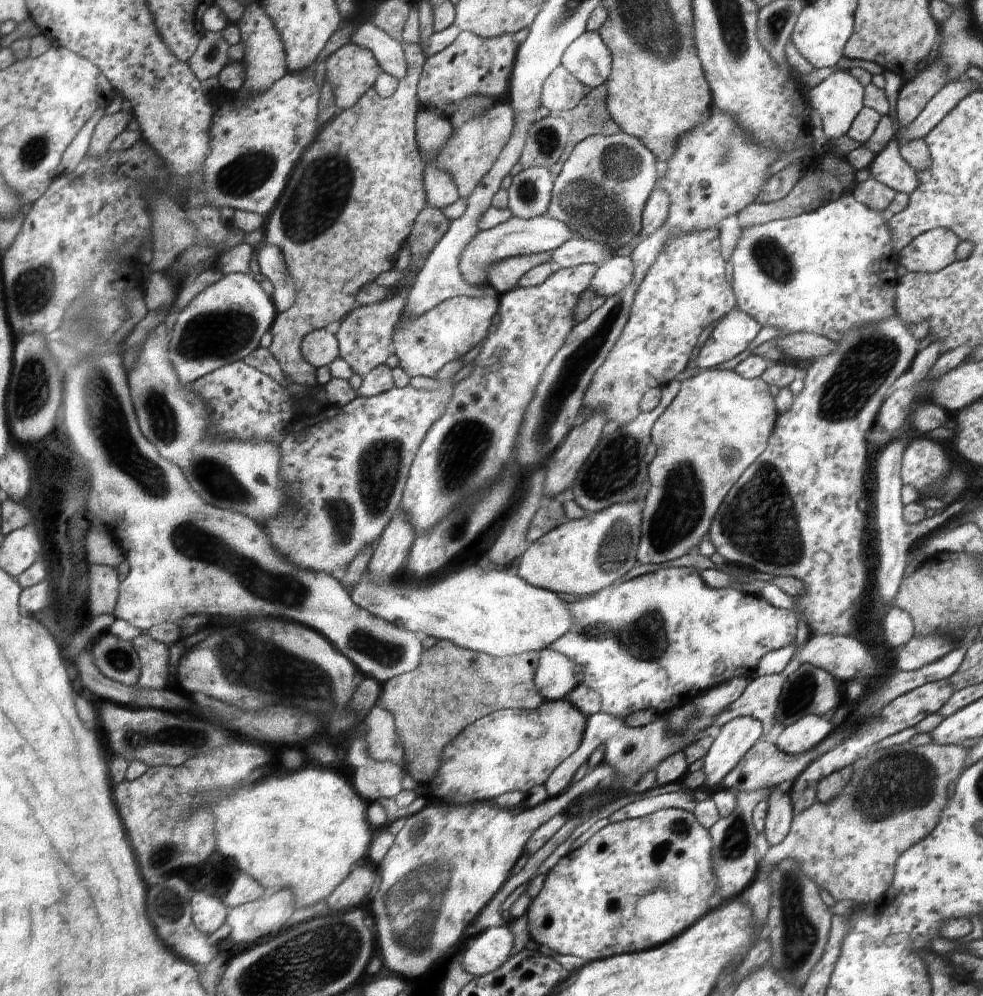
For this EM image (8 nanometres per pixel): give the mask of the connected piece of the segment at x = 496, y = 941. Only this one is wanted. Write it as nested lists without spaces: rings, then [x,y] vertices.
[[[506,924],[492,927],[468,941],[461,965],[472,976],[484,976],[500,969],[513,956],[512,950],[514,938]]]

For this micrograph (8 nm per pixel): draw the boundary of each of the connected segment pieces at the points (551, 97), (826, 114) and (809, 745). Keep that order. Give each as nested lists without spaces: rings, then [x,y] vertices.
[[[561,65],[545,82],[541,104],[551,114],[560,115],[576,108],[584,98],[582,83]]]
[[[837,70],[814,87],[806,96],[808,106],[818,110],[824,136],[844,137],[863,107],[865,87],[848,70]]]
[[[806,714],[800,721],[784,728],[775,744],[786,754],[804,754],[831,736],[834,726],[829,715]]]

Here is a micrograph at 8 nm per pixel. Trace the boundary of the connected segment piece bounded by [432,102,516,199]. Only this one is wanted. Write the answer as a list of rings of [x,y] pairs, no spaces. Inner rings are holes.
[[[495,102],[490,110],[482,116],[464,122],[460,128],[451,124],[450,138],[438,154],[432,158],[440,170],[445,170],[453,178],[457,190],[462,198],[468,198],[478,184],[489,174],[490,169],[496,164],[505,146],[512,136],[513,126],[516,124],[516,112],[508,103]]]

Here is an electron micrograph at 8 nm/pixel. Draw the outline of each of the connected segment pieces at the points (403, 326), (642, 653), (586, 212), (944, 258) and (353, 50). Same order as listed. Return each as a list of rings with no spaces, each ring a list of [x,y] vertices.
[[[457,296],[437,304],[430,312],[416,320],[402,318],[399,320],[400,324],[397,324],[392,341],[392,353],[398,356],[398,367],[410,377],[424,376],[436,379],[438,372],[448,362],[462,359],[488,336],[488,328],[492,328],[490,324],[496,310],[496,297]]]
[[[666,566],[628,581],[616,582],[614,586],[585,595],[570,606],[573,606],[577,624],[549,649],[558,650],[566,658],[580,663],[584,668],[582,684],[600,692],[600,713],[622,719],[640,710],[668,714],[708,689],[733,678],[752,677],[769,653],[793,644],[799,625],[799,618],[793,611],[771,604],[751,592],[710,587],[695,568],[683,566]]]
[[[618,132],[612,135],[593,135],[585,138],[573,149],[572,156],[568,158],[552,187],[552,198],[546,215],[565,222],[571,229],[588,238],[588,230],[600,230],[602,238],[594,242],[602,243],[613,255],[618,248],[630,244],[638,232],[640,232],[640,214],[644,204],[648,204],[648,194],[654,190],[656,184],[656,168],[654,168],[653,151],[648,152],[649,147],[640,138],[634,135]]]
[[[942,227],[928,230],[899,252],[902,266],[908,270],[908,273],[938,273],[957,260],[957,247],[961,241],[953,230],[946,230]]]
[[[352,43],[341,46],[326,59],[325,80],[332,86],[335,102],[342,111],[356,105],[362,94],[375,85],[376,76],[380,76],[376,61],[373,51]]]

